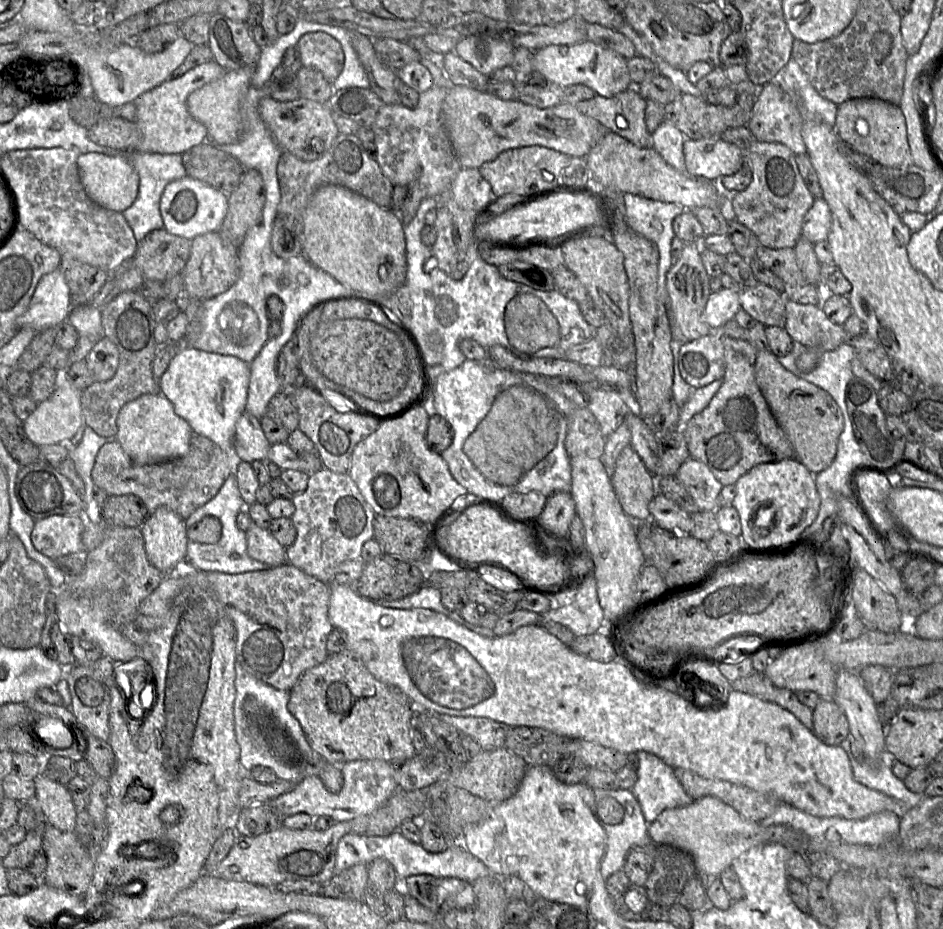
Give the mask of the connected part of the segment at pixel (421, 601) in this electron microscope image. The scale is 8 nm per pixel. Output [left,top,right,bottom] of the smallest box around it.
[372,586,495,637]

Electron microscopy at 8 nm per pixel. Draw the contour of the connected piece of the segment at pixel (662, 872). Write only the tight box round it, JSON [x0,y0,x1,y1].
[644,844,696,909]

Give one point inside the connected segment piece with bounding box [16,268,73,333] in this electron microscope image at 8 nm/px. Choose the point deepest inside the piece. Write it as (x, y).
(50, 305)

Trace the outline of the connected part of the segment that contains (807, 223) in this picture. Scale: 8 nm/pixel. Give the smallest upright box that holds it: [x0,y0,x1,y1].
[801,198,831,244]

